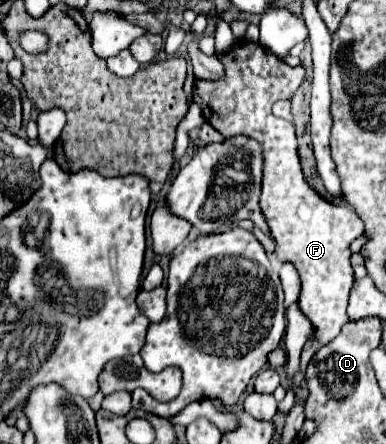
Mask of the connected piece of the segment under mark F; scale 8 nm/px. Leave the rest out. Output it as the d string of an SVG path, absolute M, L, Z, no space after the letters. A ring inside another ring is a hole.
M239 41L227 55L219 57L225 63L225 77L219 81L201 81L195 79L193 83L193 101L201 107L203 117L225 137L233 135L247 135L263 143L263 193L261 193L261 211L269 223L269 229L275 239L275 257L279 263L293 263L295 269L301 275L301 295L299 295L299 309L307 315L315 329L315 337L319 337L321 345L329 343L333 337L339 335L341 327L349 321L345 309L347 309L347 299L349 299L349 289L353 285L353 269L349 263L351 251L349 245L363 235L363 223L357 217L357 213L351 207L337 207L321 199L303 179L299 157L297 157L297 139L295 139L295 127L289 121L283 121L271 113L271 105L279 99L291 99L297 87L301 85L305 77L305 69L299 67L289 67L285 65L279 57L275 57L271 51L267 51L261 45L253 45L247 41Z

